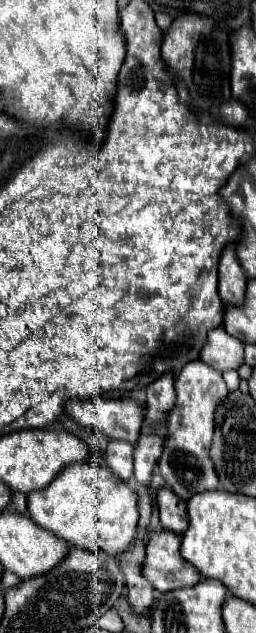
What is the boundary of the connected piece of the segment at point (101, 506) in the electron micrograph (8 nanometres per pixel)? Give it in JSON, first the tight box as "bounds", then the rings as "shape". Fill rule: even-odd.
{"bounds":[28,462,138,556],"shape":[[[74,462],[58,472],[58,476],[38,492],[28,494],[30,518],[44,530],[54,532],[72,546],[100,550],[110,556],[128,550],[138,528],[138,496],[124,480],[114,476],[108,468],[94,462]]]}

